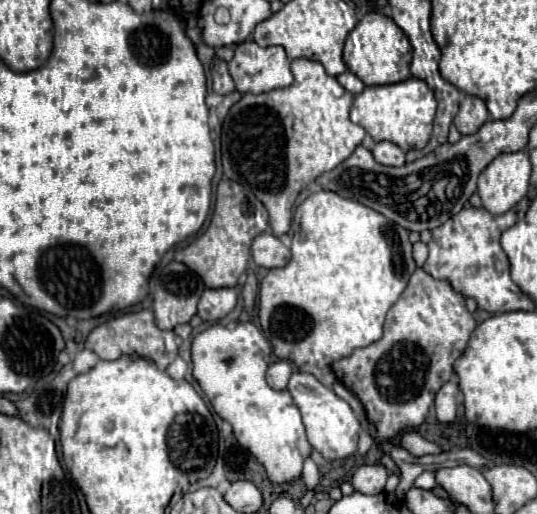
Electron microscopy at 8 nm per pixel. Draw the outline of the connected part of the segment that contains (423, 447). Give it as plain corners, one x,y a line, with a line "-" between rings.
407,431
407,433
401,437
401,447
407,449
413,457
423,457
423,455
439,453
439,451
441,451
437,445
433,445
433,443
427,441
427,439
423,439
419,431

